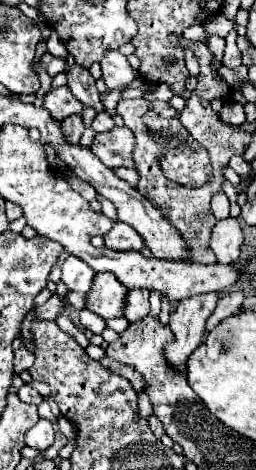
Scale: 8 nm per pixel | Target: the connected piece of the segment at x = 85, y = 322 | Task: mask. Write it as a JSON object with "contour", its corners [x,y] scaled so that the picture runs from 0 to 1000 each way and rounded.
{"contour":[[[313,660],[313,694],[352,702],[359,711],[398,711],[398,702],[414,698],[406,677],[391,677],[383,668],[359,668],[352,660]]]}

